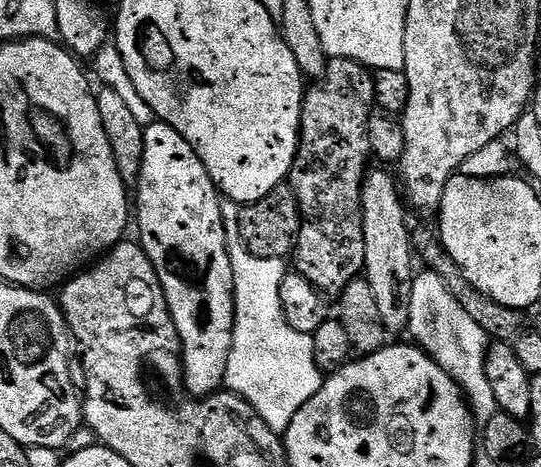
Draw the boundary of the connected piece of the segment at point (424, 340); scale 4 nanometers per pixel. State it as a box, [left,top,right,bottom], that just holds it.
[407,270,499,421]

